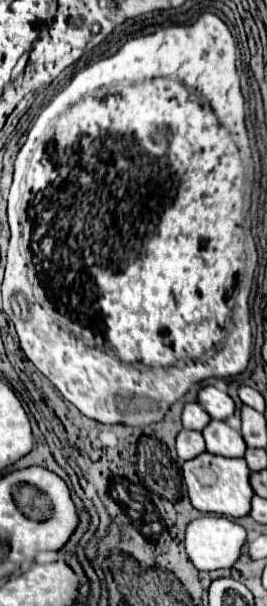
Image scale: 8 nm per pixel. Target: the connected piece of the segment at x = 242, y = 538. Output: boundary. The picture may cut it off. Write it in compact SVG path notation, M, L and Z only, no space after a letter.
M204 516L190 522L190 526L186 528L186 554L198 570L210 572L220 568L232 568L242 556L242 548L246 546L246 540L248 534L238 522L228 520L224 516Z

